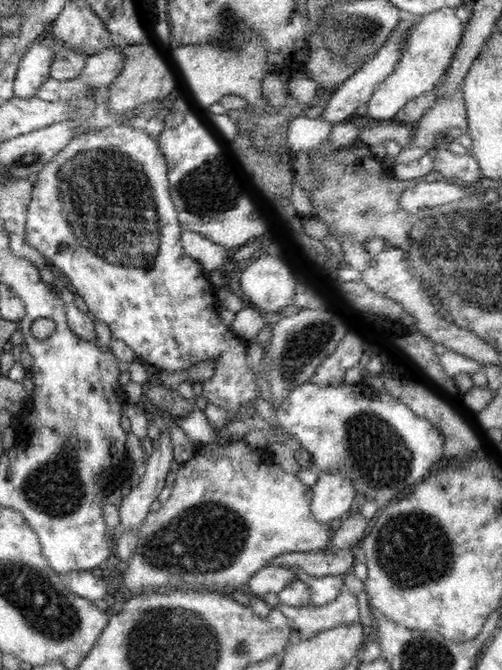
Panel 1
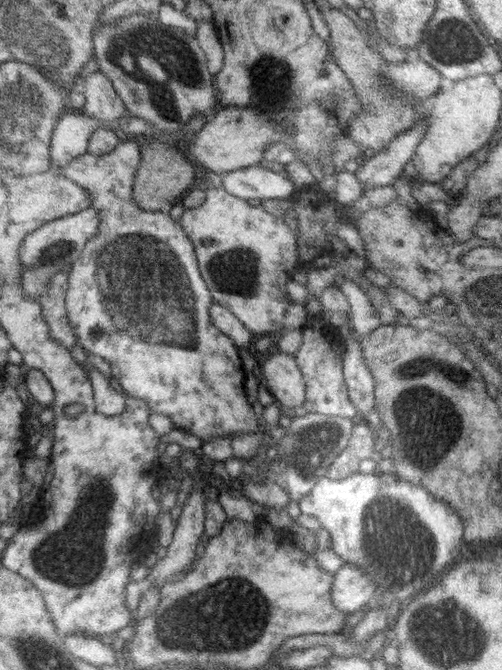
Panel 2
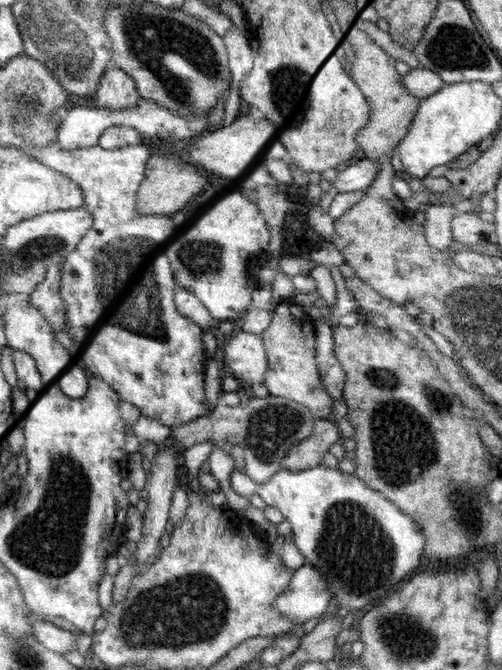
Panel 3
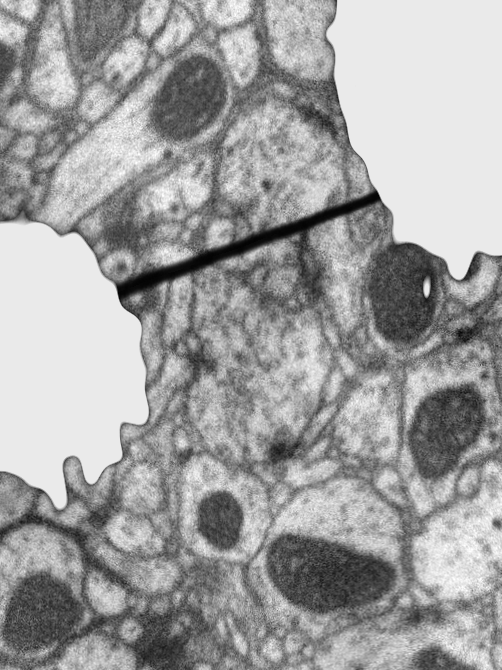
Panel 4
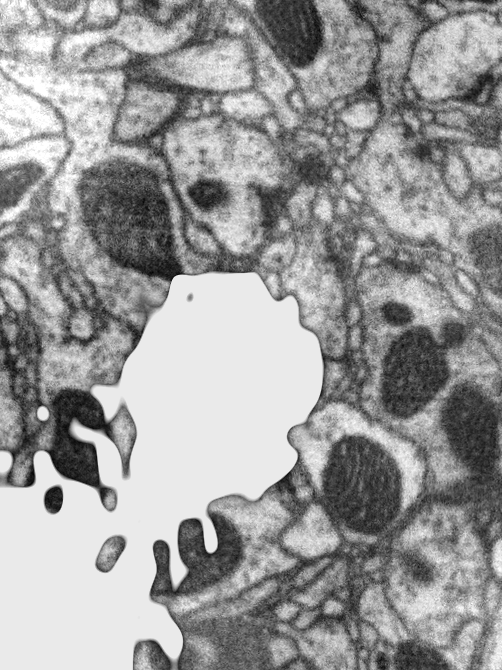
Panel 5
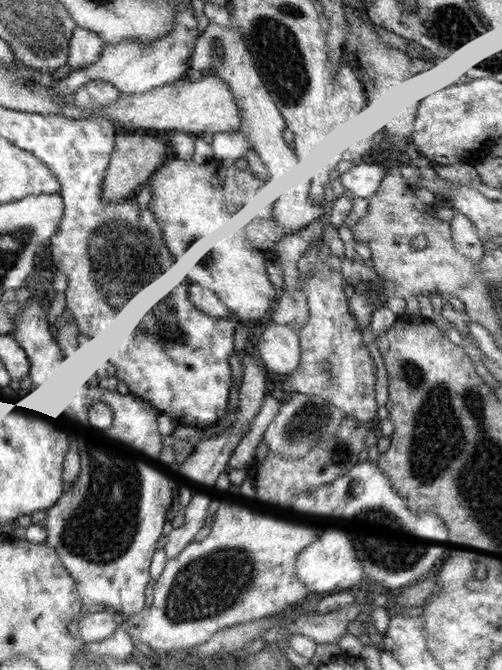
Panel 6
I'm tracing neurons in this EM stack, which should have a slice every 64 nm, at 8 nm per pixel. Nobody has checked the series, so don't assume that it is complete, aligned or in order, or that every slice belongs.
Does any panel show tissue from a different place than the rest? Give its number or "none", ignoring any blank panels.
4

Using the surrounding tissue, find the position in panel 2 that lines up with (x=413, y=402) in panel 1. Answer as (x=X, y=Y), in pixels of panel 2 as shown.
(x=431, y=483)

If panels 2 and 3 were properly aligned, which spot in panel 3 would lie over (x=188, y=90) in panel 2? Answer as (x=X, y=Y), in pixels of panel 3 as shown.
(x=211, y=88)

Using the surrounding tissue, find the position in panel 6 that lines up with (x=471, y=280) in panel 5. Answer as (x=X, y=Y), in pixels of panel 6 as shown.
(x=482, y=330)

